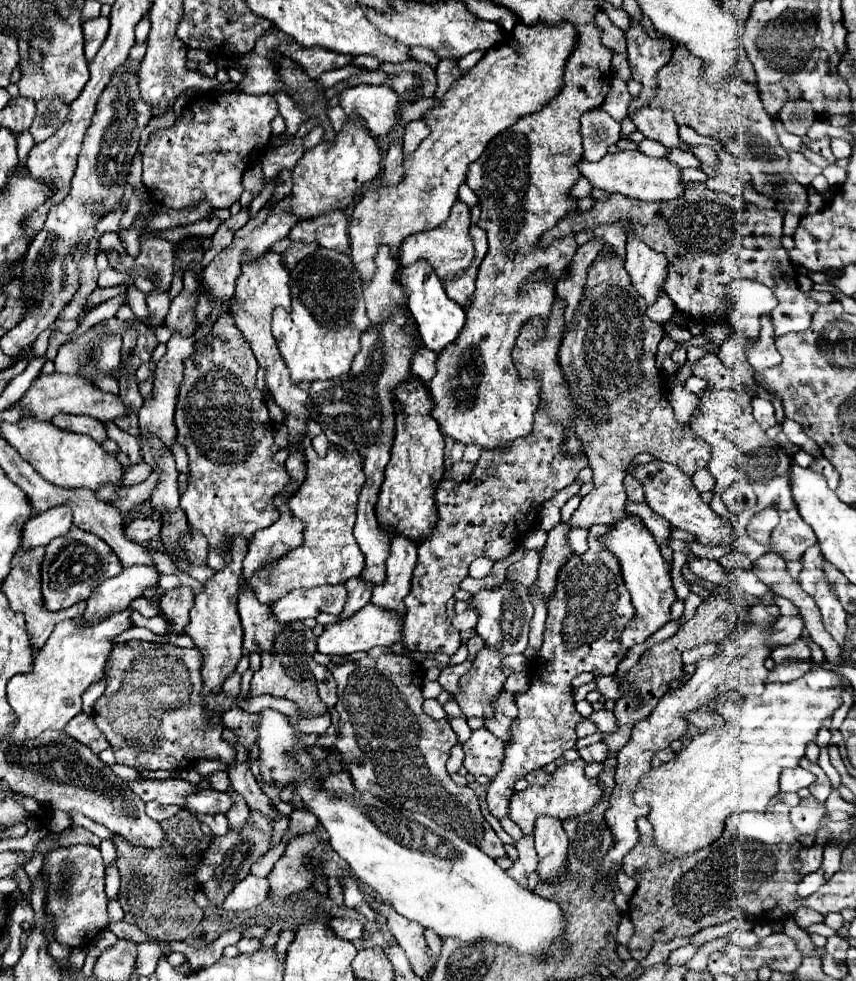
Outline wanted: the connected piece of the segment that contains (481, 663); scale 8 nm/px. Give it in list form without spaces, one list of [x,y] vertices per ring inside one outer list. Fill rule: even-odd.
[[[484,646],[468,674],[462,676],[462,690],[456,696],[456,702],[466,718],[488,718],[488,714],[492,714],[492,698],[496,698],[506,680],[506,674],[502,672],[502,658],[504,656],[500,656],[498,650]]]

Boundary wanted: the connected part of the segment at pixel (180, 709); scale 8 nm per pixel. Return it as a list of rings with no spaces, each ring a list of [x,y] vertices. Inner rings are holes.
[[[130,640],[114,646],[112,668],[108,672],[108,684],[104,694],[94,704],[94,722],[108,738],[110,746],[116,752],[120,762],[140,762],[142,768],[149,770],[182,770],[192,768],[196,760],[220,760],[232,764],[236,758],[234,748],[222,740],[222,722],[220,716],[234,708],[232,702],[214,702],[212,696],[202,696],[202,654],[196,648],[176,648],[172,644],[152,644],[142,640]]]

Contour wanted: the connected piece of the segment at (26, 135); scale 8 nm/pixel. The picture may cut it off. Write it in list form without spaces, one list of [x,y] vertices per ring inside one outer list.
[[[29,130],[23,131],[17,136],[18,166],[26,166],[26,152],[34,146],[34,140]]]

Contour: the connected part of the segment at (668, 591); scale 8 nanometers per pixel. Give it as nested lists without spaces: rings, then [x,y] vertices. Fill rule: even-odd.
[[[628,516],[616,522],[614,530],[608,536],[604,536],[604,544],[608,546],[608,550],[612,550],[612,554],[620,558],[622,576],[630,592],[632,606],[636,610],[634,618],[622,630],[622,638],[620,638],[620,648],[628,650],[636,644],[646,642],[656,630],[660,630],[666,622],[670,622],[670,606],[676,600],[676,592],[670,576],[670,564],[662,558],[654,536],[644,528],[640,518],[636,516]]]

